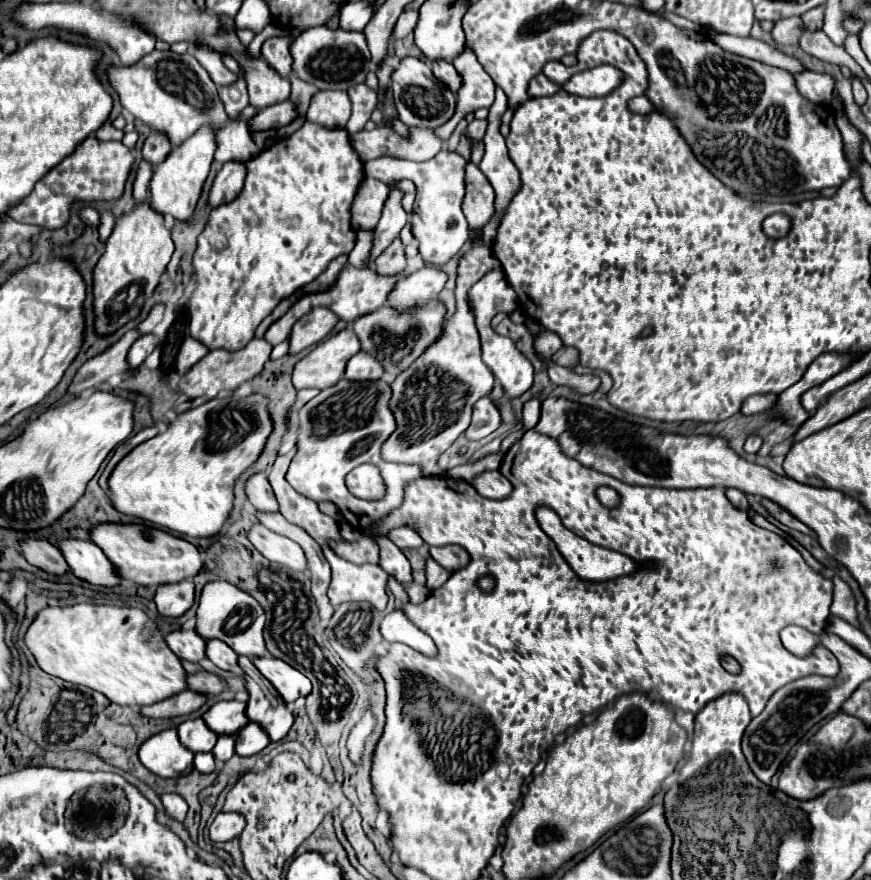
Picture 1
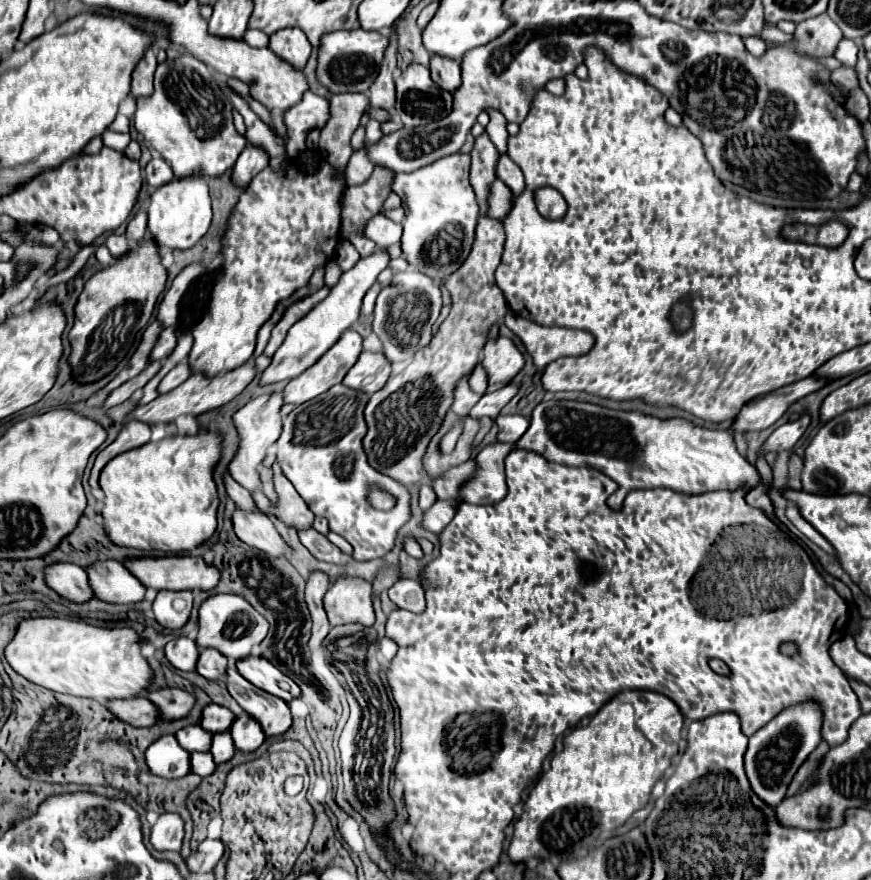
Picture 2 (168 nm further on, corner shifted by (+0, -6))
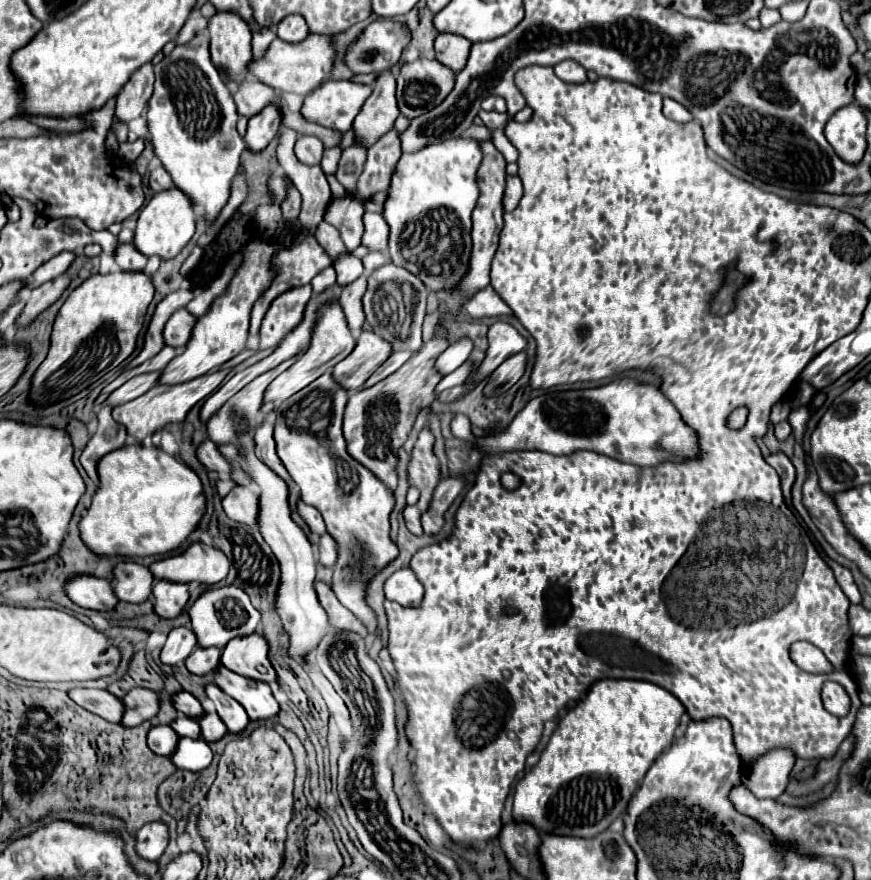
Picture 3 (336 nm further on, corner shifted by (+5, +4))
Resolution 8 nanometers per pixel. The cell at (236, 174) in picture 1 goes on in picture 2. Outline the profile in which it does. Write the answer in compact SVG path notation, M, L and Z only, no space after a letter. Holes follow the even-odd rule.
M248 143L236 161L234 175L232 175L234 183L238 187L246 187L254 175L258 175L262 169L268 167L268 161L270 161L270 155L264 147Z

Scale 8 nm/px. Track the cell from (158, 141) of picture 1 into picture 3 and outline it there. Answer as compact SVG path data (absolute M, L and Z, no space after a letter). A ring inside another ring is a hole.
M155 167L149 173L149 185L153 191L163 191L165 187L173 187L173 181L171 175L165 171L165 167Z

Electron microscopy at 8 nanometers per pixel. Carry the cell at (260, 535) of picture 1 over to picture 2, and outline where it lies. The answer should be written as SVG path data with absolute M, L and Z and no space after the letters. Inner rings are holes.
M236 509L232 513L232 523L238 539L246 541L250 547L256 547L274 557L290 553L288 545L284 543L284 539L280 537L280 533L276 531L274 523L266 513L262 511L246 513L244 509Z

